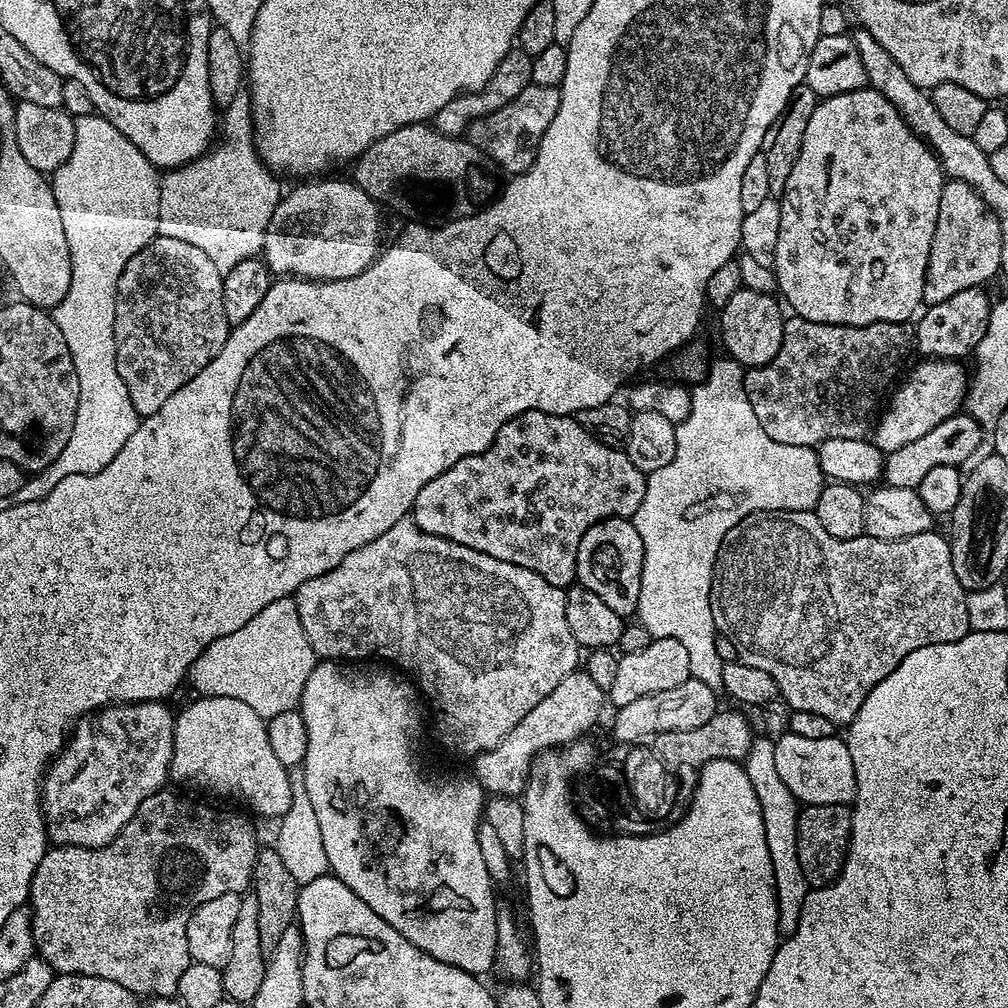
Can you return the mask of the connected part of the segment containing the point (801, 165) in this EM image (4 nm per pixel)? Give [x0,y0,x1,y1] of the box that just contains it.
[774,86,946,324]

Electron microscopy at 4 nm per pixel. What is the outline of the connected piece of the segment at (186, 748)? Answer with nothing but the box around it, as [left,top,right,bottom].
[171,696,292,818]

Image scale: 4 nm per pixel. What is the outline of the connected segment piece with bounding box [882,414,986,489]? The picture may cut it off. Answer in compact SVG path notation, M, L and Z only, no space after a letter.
M957 414L946 418L942 422L938 422L938 426L934 426L934 430L922 434L922 438L914 438L914 442L906 442L902 446L898 446L898 450L887 453L883 457L883 483L889 488L919 489L922 478L926 478L926 474L930 474L930 470L934 470L934 466L960 468L964 466L964 463L967 465L981 451L981 449L979 450L980 439L983 436L985 439L986 432L980 429L980 424L974 417L964 415Z

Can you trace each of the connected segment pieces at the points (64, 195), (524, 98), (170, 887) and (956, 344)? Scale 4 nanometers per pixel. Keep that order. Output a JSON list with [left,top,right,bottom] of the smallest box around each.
[[11,114,162,505],[467,84,559,174],[28,790,258,998],[914,287,993,361]]

